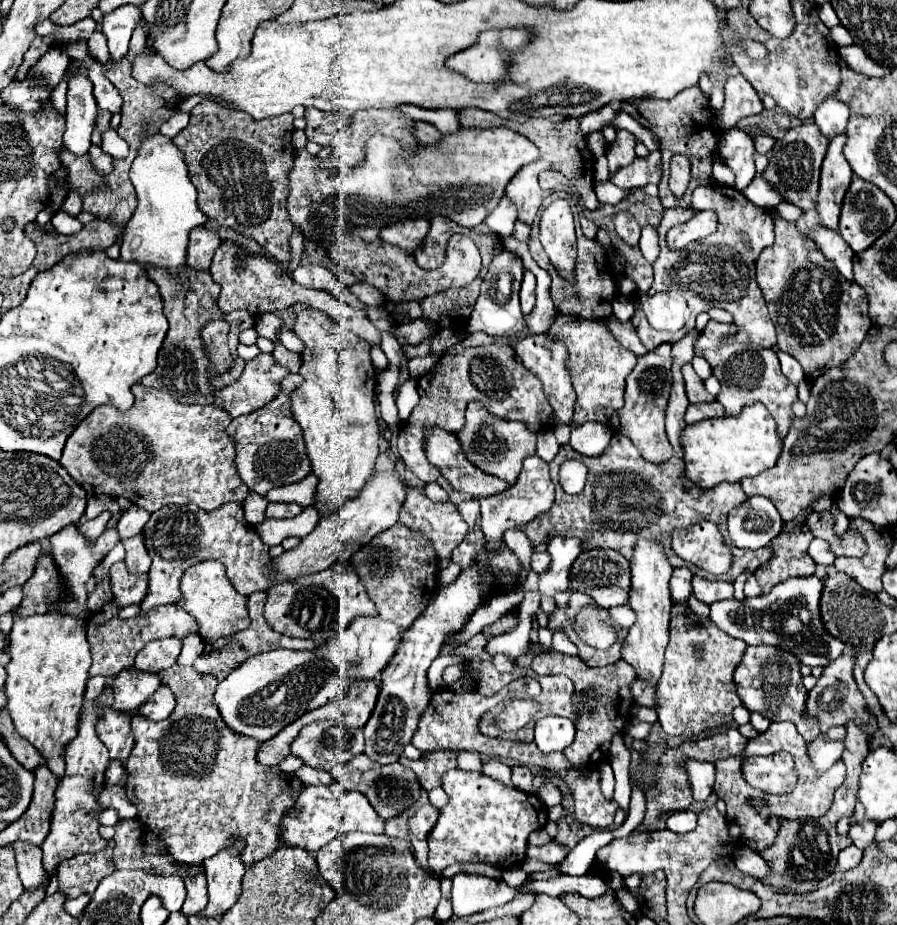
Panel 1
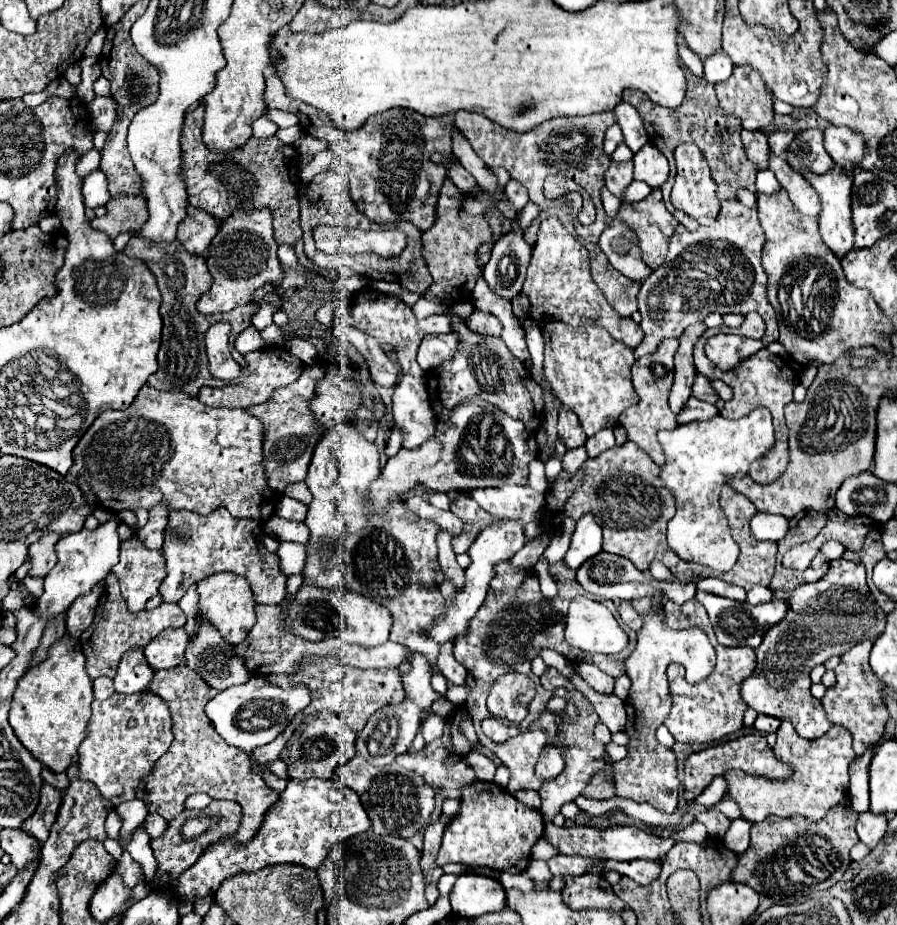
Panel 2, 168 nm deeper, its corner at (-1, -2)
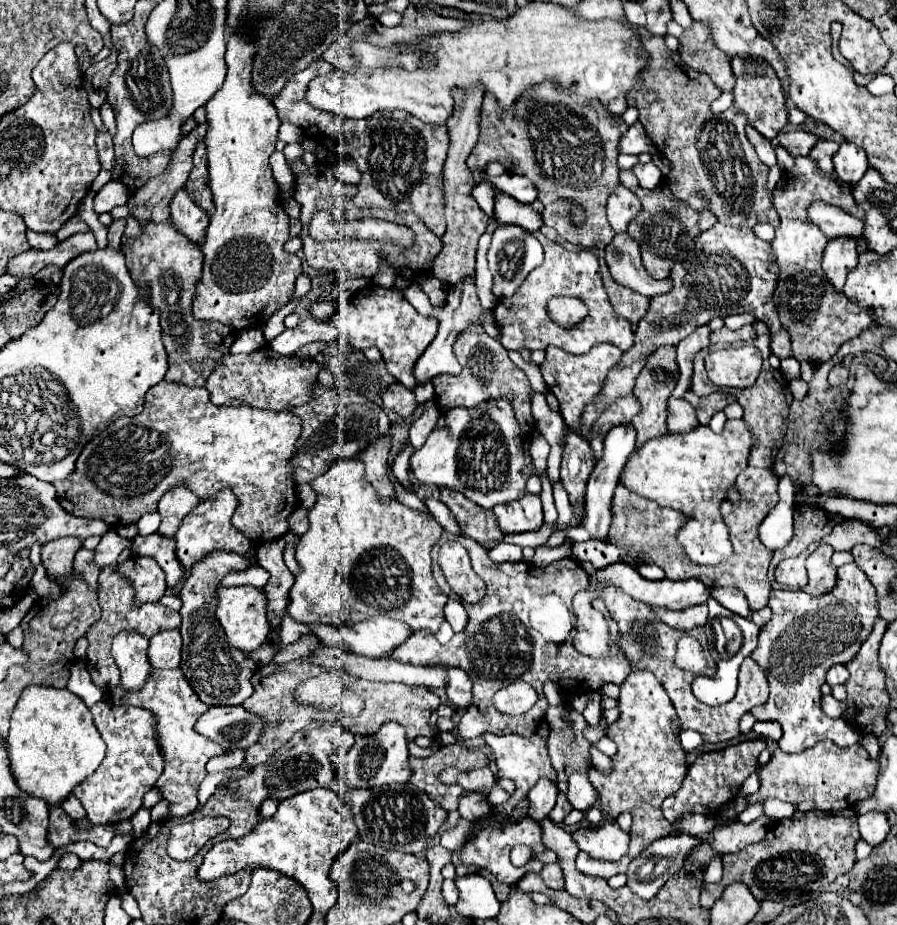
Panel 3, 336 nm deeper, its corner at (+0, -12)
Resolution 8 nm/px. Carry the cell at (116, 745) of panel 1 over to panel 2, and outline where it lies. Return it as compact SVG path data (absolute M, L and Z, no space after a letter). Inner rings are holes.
M113 693L105 701L93 701L93 715L89 721L89 735L79 747L77 765L79 779L93 783L99 793L115 807L123 801L135 799L135 787L155 767L173 741L171 715L167 703L151 693L119 695Z

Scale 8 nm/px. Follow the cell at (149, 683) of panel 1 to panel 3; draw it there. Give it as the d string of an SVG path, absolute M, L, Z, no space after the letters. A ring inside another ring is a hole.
M122 631L112 645L112 657L120 669L120 687L138 691L152 675L152 665L146 657L148 639L134 631Z

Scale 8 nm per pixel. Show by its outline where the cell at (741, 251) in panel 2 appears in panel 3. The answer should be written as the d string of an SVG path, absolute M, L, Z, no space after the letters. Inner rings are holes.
M716 223L712 229L700 233L696 237L694 251L688 253L686 261L674 263L670 271L672 287L668 293L660 293L650 299L650 307L640 321L634 333L634 347L622 355L620 365L610 371L610 379L602 389L602 395L594 405L586 407L584 425L592 425L600 411L616 397L632 393L634 381L640 369L646 365L646 359L662 345L678 345L688 335L692 335L698 327L708 325L714 317L750 313L764 321L770 329L770 349L776 357L786 359L792 355L790 337L782 329L778 311L772 303L772 293L776 289L776 265L774 253L768 241L758 239L748 227L732 227L724 223Z

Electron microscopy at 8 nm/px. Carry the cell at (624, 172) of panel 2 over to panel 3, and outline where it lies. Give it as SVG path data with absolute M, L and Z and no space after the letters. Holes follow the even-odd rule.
M620 183L608 197L608 221L612 229L616 233L626 231L628 223L638 215L638 211L640 211L638 197Z

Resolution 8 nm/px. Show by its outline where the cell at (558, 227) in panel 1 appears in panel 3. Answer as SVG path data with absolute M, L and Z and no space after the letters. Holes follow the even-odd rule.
M540 231L532 235L544 247L544 263L526 277L514 297L496 301L494 315L498 321L498 331L502 335L502 345L514 351L518 351L520 347L546 349L548 345L556 345L568 353L578 355L588 353L594 345L612 343L620 351L628 351L634 345L634 333L630 329L630 321L618 317L606 297L596 255L590 251L568 251L560 243L546 239ZM550 297L578 297L588 307L588 315L580 323L564 327L548 315Z

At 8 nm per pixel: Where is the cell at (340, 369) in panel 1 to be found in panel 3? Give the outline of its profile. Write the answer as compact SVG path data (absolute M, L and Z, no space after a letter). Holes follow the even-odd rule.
M356 457L334 461L328 471L316 477L310 485L318 493L318 499L308 511L310 529L296 545L296 559L302 567L302 573L296 577L290 589L288 613L292 619L298 623L344 625L384 615L404 621L410 625L412 633L428 629L432 635L436 635L444 623L444 605L448 601L430 571L430 549L444 531L436 519L428 513L402 505L398 499L384 499L366 479L364 463Z

